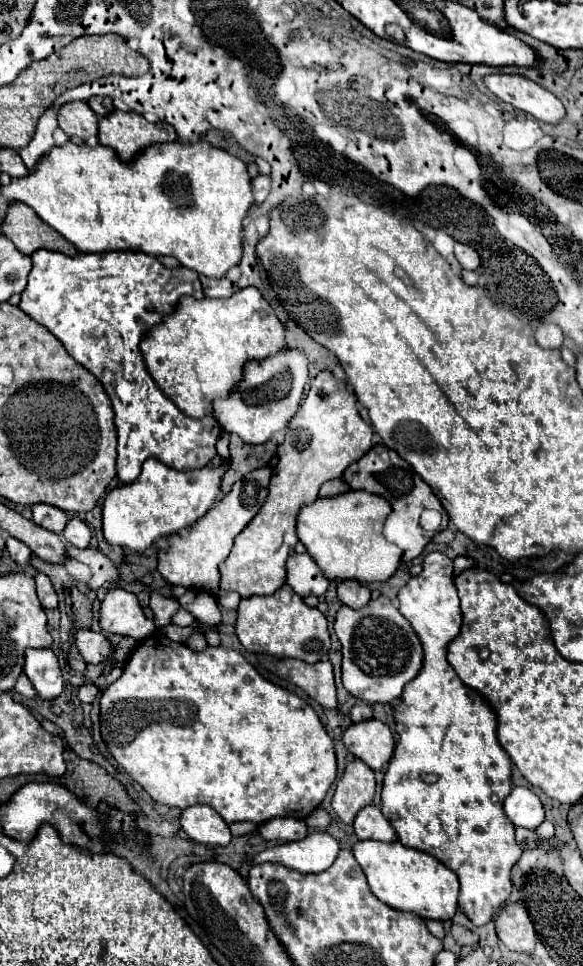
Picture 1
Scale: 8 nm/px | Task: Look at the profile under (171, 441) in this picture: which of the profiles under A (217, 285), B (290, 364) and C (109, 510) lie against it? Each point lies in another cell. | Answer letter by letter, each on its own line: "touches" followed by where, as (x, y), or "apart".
A: touches (201, 285)
B: touches (217, 421)
C: touches (163, 464)

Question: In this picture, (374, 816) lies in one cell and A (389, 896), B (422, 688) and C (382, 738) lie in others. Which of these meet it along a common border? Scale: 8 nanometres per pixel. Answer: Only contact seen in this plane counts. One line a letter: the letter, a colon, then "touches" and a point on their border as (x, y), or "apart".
A: touches (377, 840)
B: touches (389, 823)
C: apart

